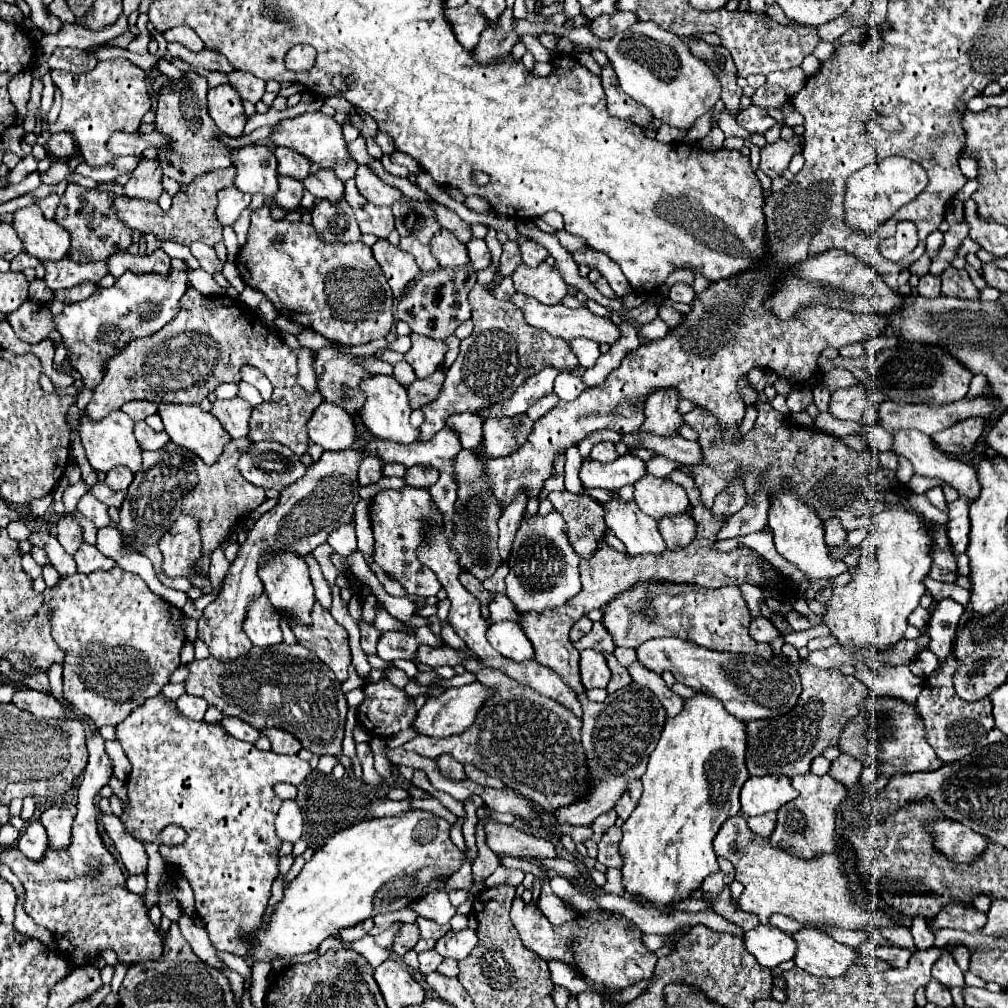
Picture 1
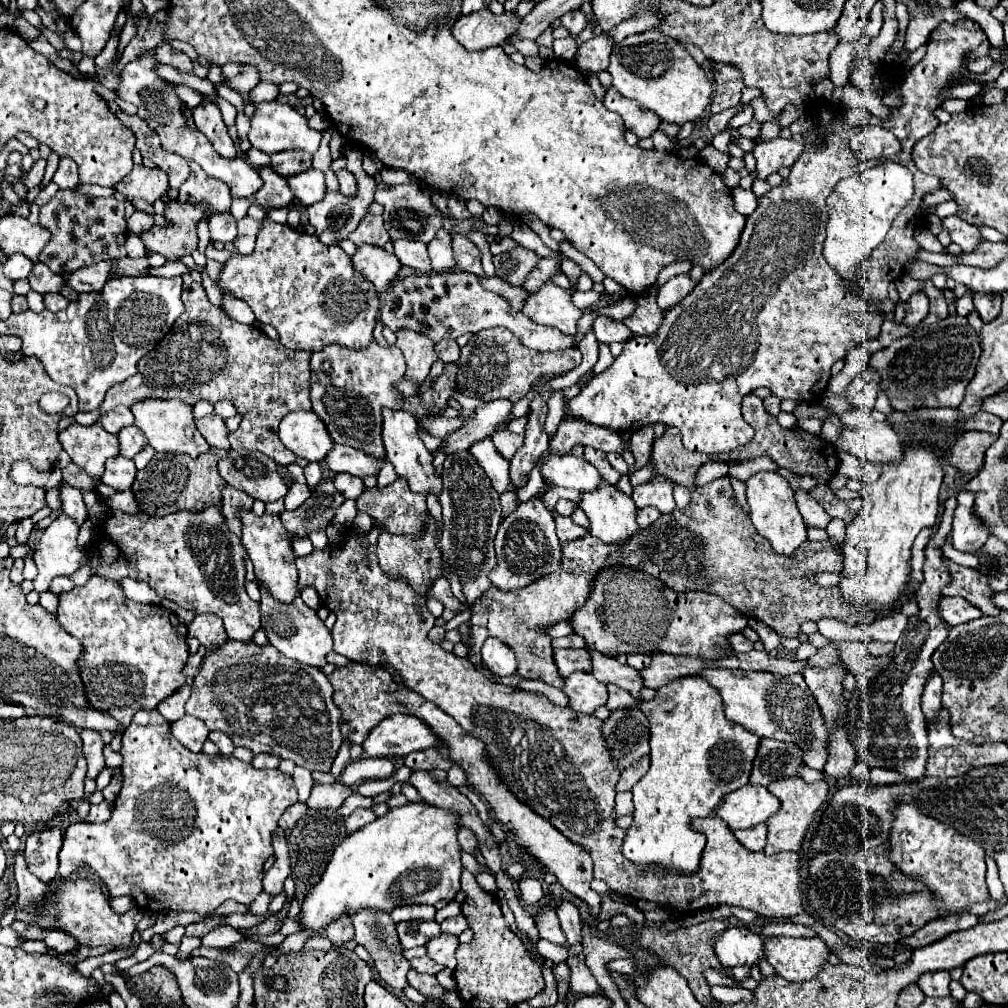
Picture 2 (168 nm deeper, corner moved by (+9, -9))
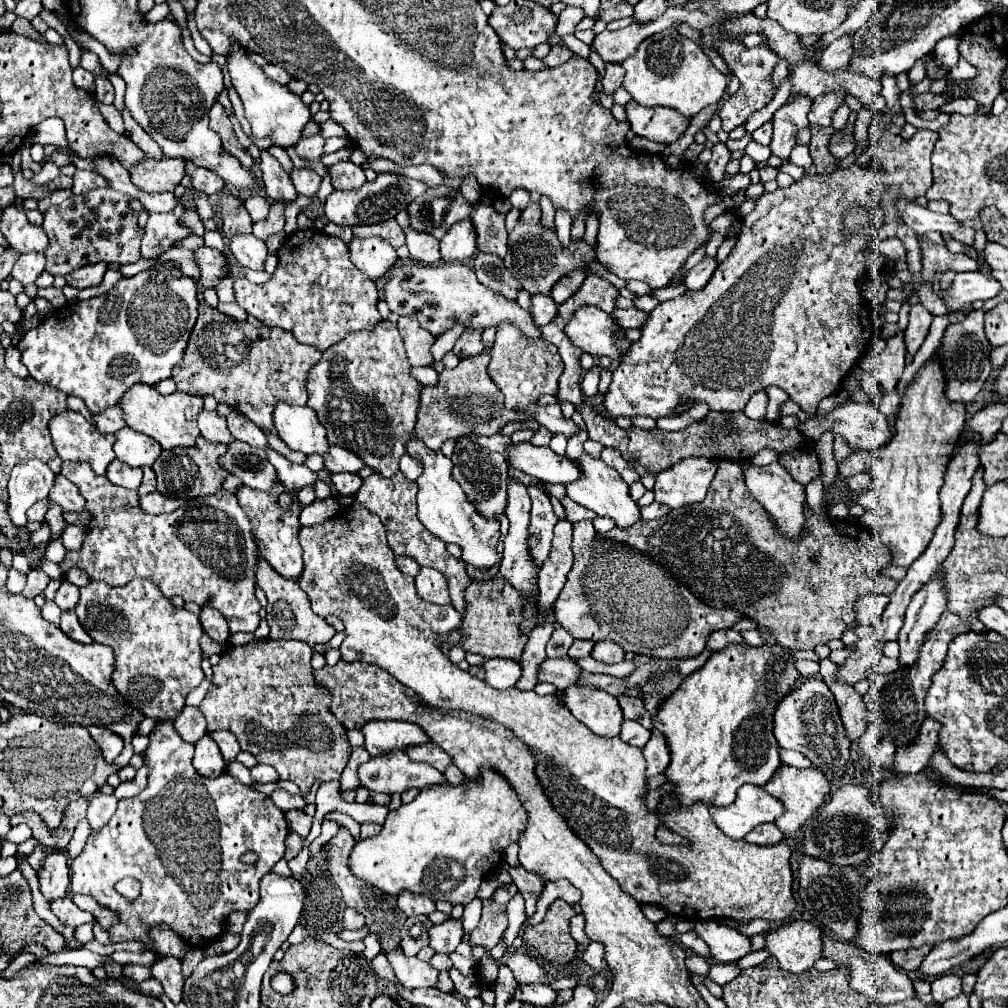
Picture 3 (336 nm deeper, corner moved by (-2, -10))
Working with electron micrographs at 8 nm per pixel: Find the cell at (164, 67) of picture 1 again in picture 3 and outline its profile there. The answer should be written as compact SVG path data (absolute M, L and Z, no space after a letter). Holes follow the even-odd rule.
M294 167L290 177L292 177L292 183L294 183L296 191L300 195L306 195L306 197L314 197L318 187L320 187L320 183L322 183L320 175L314 173L312 169L298 169L298 167Z

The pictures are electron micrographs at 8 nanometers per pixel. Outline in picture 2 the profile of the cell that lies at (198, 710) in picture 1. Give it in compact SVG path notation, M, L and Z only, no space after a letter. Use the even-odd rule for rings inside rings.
M185 714L181 720L173 722L171 724L171 732L173 736L189 750L193 752L201 752L203 750L203 744L209 736L209 728L195 716L189 716Z

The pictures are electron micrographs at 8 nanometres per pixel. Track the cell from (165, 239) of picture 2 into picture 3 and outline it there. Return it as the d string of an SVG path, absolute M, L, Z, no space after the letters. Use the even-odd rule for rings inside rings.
M202 245L194 251L194 259L200 269L200 281L204 281L208 287L216 287L216 281L226 275L226 271L222 271L226 257L218 249Z

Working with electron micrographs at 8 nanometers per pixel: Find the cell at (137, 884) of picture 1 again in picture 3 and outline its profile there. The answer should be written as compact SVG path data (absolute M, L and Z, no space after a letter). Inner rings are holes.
M164 957L164 959L158 959L158 961L150 967L152 977L162 983L164 993L166 993L174 1003L178 1003L178 1001L182 999L184 979L182 979L181 963L180 959Z

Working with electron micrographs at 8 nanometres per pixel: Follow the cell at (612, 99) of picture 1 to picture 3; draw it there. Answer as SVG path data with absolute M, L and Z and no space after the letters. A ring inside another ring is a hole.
M636 101L626 103L626 117L632 131L658 143L674 143L686 129L690 119L668 107L644 107Z

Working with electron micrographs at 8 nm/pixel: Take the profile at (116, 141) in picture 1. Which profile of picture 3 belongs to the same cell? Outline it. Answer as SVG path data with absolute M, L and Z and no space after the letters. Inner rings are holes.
M186 161L186 175L190 177L194 189L204 191L204 193L208 193L208 195L216 195L216 193L220 193L222 187L224 187L224 181L222 181L216 173L212 173L212 171L204 169L204 167L196 167L196 165L190 163L190 161Z

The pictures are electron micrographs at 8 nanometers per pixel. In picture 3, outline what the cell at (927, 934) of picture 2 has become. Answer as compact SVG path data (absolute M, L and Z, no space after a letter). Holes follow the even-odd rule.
M924 945L920 949L916 949L916 947L912 947L912 949L900 949L900 951L892 951L890 953L890 959L898 967L902 967L906 971L914 971L914 969L920 967L920 963L924 961L924 955L928 955L930 951L932 951L930 945Z

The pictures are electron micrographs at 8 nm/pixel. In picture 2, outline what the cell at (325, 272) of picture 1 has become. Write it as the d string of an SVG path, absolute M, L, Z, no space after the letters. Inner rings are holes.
M271 218L263 220L251 256L235 254L223 264L219 272L219 288L243 300L253 310L257 322L275 326L285 348L317 352L327 344L341 344L361 350L373 342L373 328L379 314L379 294L373 290L373 284L353 268L351 258L337 244L325 246L317 236L285 224L275 224Z

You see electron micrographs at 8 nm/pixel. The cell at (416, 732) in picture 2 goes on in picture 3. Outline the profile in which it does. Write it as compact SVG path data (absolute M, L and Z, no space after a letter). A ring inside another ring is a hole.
M372 721L364 725L362 733L366 737L364 747L372 757L382 757L396 749L406 751L408 747L426 745L430 741L416 723L408 721Z

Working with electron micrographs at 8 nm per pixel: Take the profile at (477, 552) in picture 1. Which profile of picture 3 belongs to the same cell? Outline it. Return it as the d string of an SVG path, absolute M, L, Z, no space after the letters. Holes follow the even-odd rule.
M468 439L456 441L454 455L450 457L454 463L452 477L460 483L466 497L474 505L476 513L482 515L488 521L498 521L502 515L506 515L506 481L508 481L508 465L504 463L504 457L500 453L494 453L486 447L480 447Z

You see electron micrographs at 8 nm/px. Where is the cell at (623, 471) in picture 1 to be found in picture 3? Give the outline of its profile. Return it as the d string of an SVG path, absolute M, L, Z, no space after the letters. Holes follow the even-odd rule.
M518 443L508 447L508 459L522 473L552 485L568 485L582 477L582 469L576 461L568 459L566 455L556 455L550 447Z

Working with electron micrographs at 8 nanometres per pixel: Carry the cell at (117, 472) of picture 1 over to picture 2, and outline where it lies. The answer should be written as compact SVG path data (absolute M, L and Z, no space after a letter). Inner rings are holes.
M117 456L117 458L109 458L109 462L105 462L105 474L101 476L101 482L115 488L117 492L123 492L123 490L131 488L135 474L137 474L137 468L135 468L133 460Z

